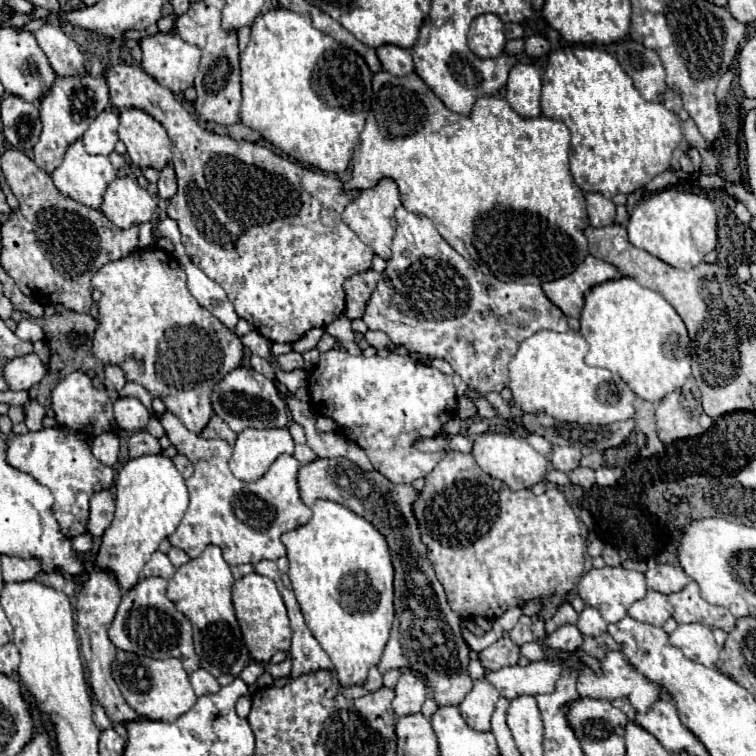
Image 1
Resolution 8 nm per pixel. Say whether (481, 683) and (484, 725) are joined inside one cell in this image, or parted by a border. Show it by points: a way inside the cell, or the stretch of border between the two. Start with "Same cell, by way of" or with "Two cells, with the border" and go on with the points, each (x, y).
Same cell, by way of (486, 704)

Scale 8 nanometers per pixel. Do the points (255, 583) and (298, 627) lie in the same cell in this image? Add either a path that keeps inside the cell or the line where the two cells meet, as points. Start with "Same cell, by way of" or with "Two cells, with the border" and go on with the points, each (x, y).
Two cells, with the border (255, 571), (258, 574), (262, 574), (262, 576), (271, 578), (276, 583), (278, 592), (280, 592), (284, 599), (293, 632), (289, 653)

